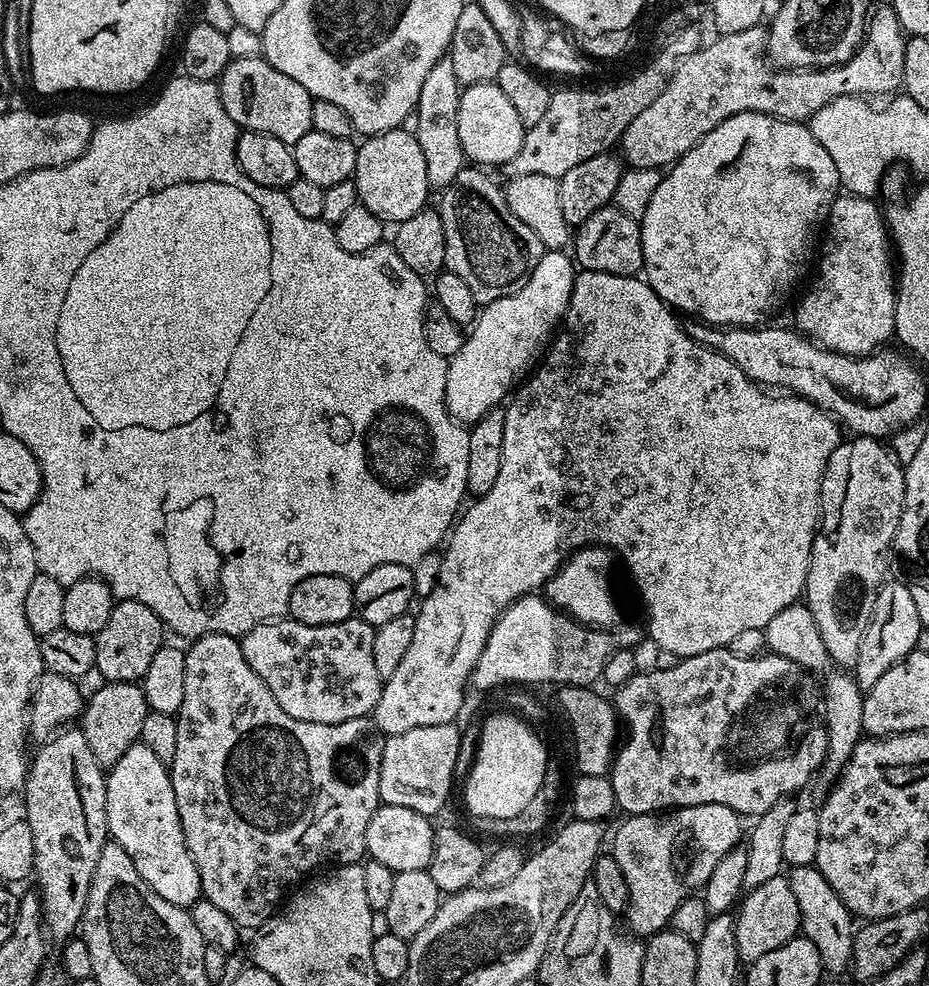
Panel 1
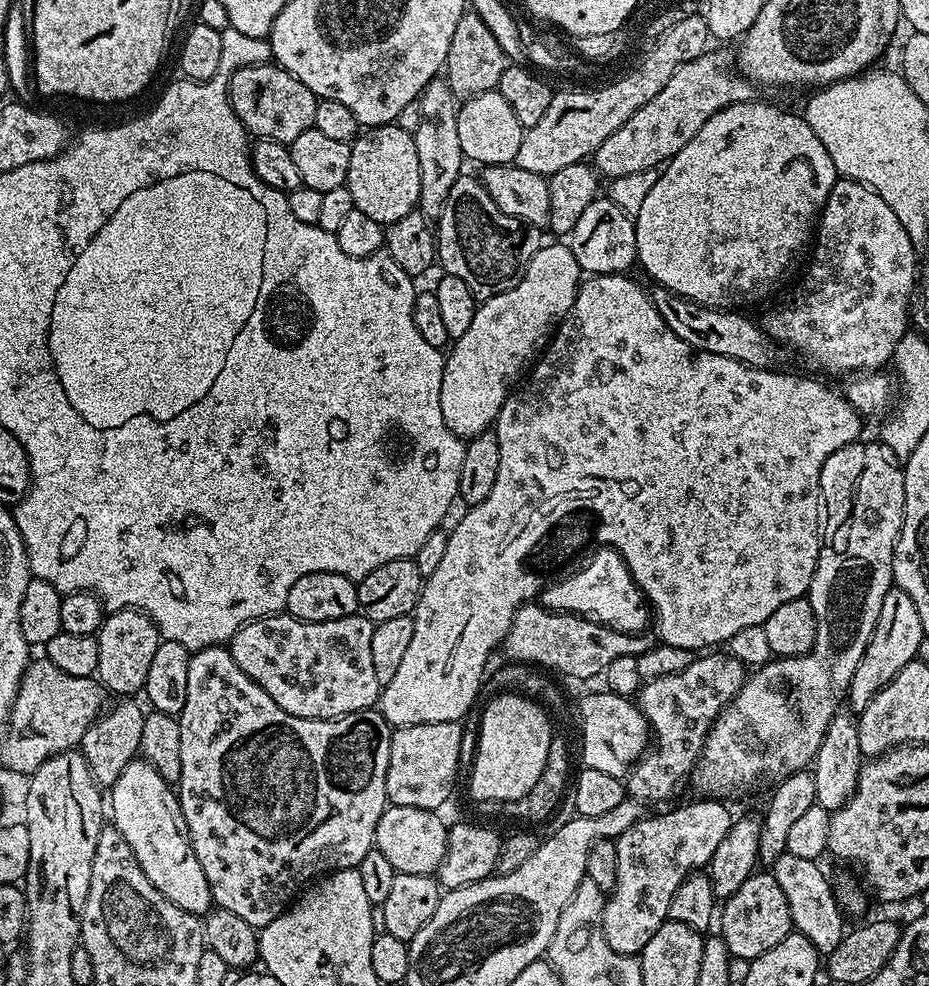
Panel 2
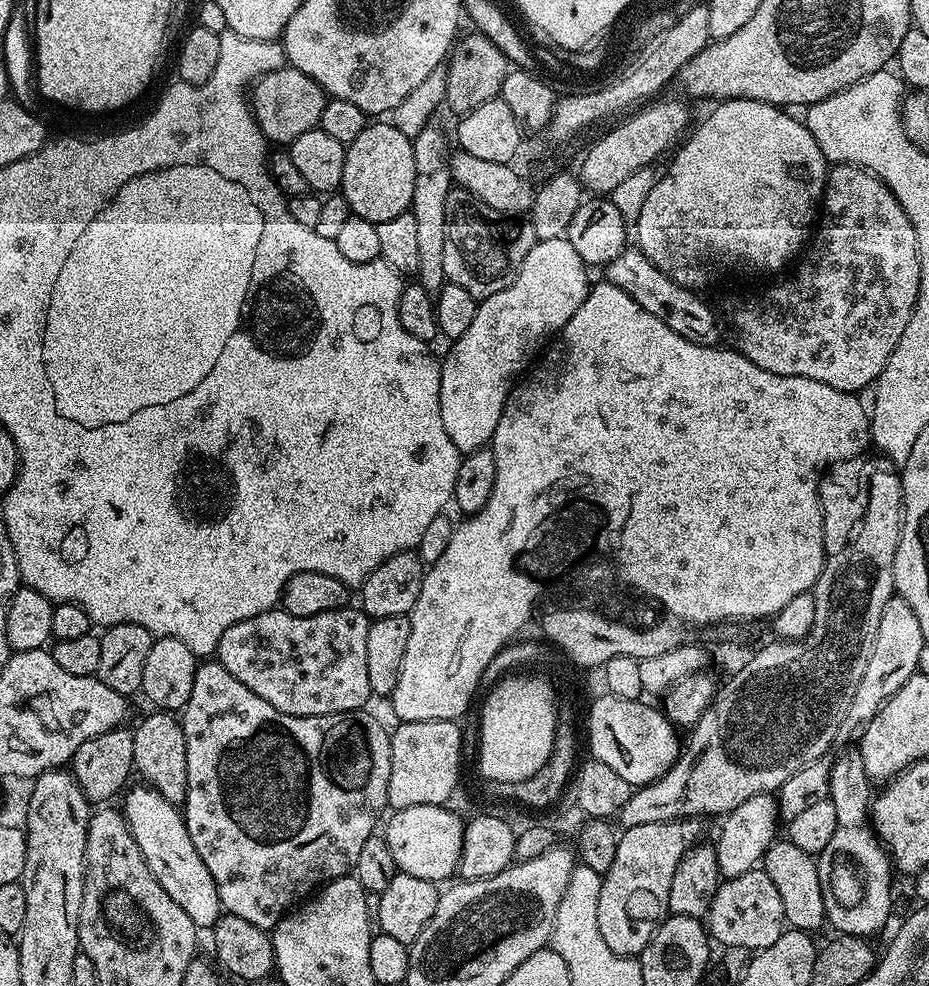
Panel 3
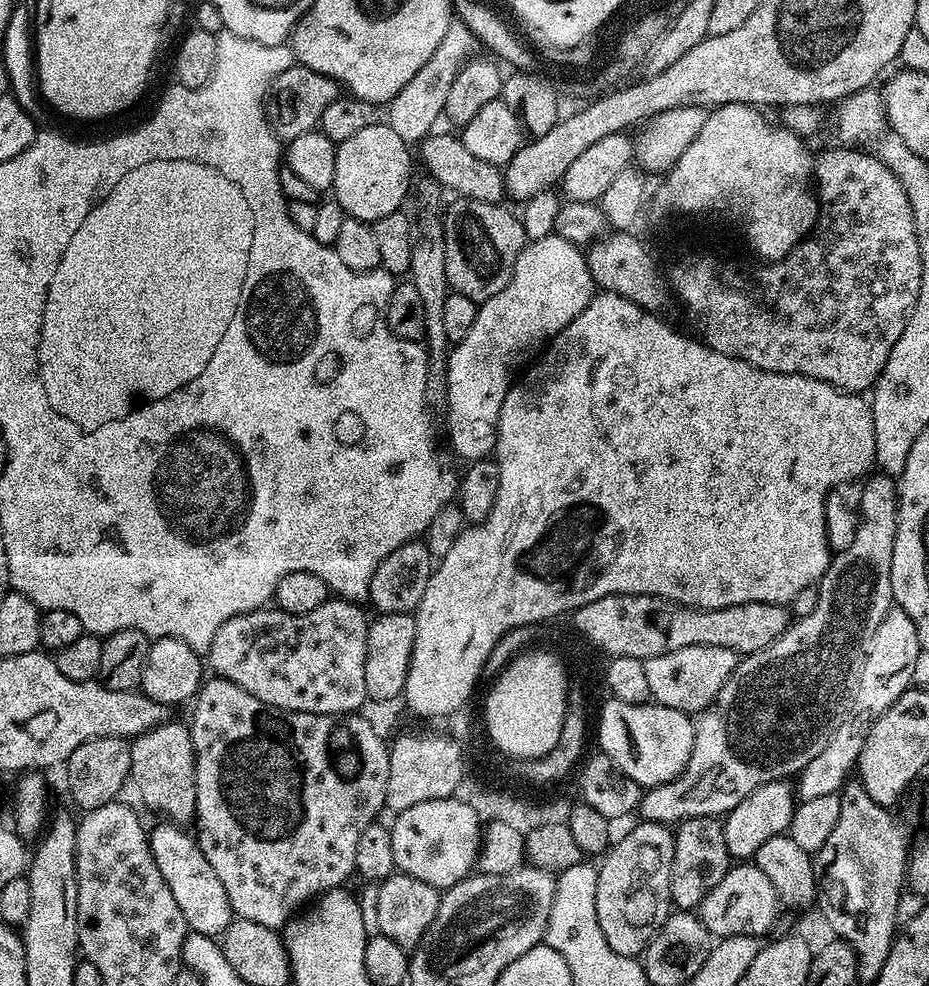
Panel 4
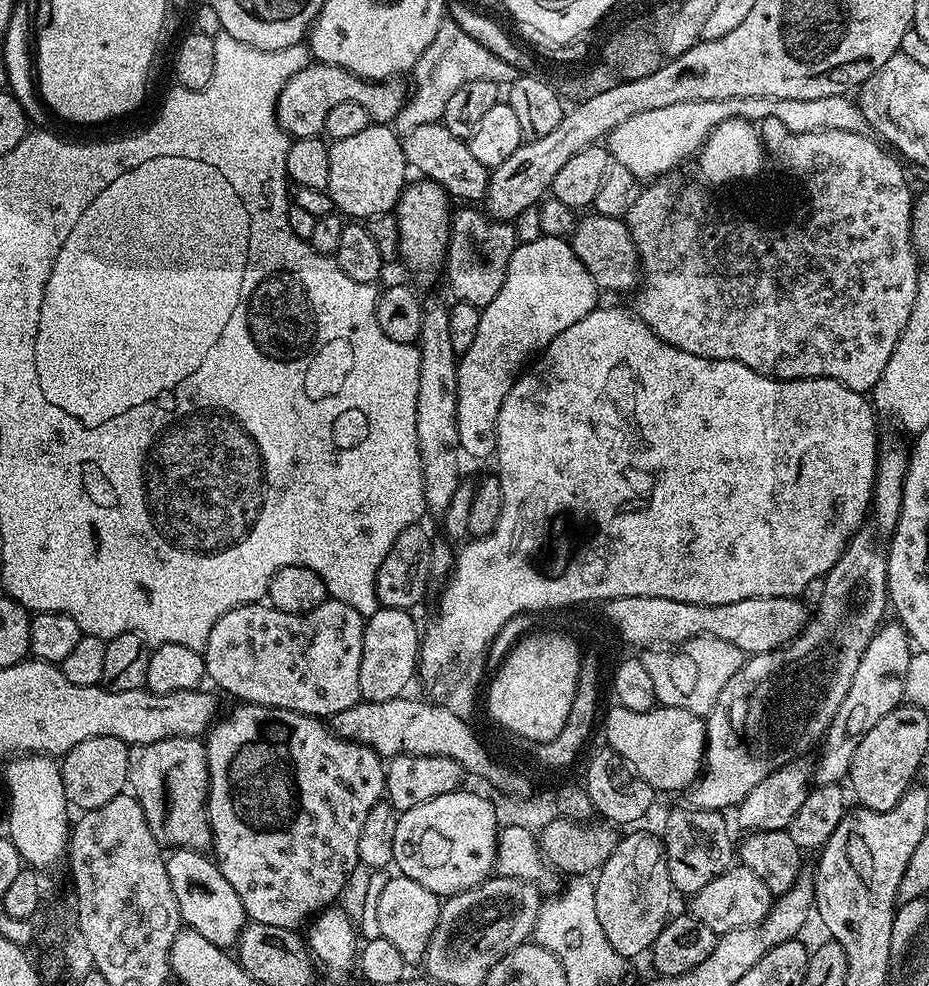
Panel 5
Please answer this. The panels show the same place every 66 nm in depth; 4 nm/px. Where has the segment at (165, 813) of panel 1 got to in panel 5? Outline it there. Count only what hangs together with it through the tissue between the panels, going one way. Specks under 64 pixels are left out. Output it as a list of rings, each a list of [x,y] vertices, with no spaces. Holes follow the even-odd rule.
[[[191,848],[175,849],[167,857],[170,886],[174,898],[178,902],[180,919],[187,927],[198,930],[205,938],[210,938],[214,946],[225,950],[231,949],[240,938],[246,917],[242,898],[234,894],[234,886],[222,878],[222,870],[216,865],[215,859],[208,860],[203,851]]]

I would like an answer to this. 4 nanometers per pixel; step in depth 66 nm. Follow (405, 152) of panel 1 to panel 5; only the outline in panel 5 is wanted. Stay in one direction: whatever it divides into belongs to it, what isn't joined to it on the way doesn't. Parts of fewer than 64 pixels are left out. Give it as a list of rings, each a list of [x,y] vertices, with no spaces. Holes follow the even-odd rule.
[[[371,123],[366,130],[350,138],[331,141],[328,153],[330,182],[326,190],[336,203],[337,213],[364,222],[374,214],[395,209],[410,176],[404,146],[401,137],[396,135],[395,127]]]

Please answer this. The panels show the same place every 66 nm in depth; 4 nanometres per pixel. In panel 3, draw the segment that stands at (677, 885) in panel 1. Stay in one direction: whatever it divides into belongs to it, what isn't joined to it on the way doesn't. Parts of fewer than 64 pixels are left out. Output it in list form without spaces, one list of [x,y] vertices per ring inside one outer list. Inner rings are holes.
[[[685,818],[683,820],[667,820],[666,822],[650,822],[650,826],[634,826],[633,828],[625,828],[619,833],[620,841],[618,842],[618,850],[614,853],[614,863],[610,865],[610,870],[603,873],[600,881],[600,893],[598,894],[598,930],[602,930],[602,939],[606,941],[606,946],[610,946],[610,950],[616,956],[639,957],[640,953],[654,938],[660,925],[669,915],[668,903],[670,902],[670,882],[674,882],[674,870],[678,870],[678,862],[684,857],[689,847],[695,845],[701,839],[700,836],[701,821],[696,818]]]

